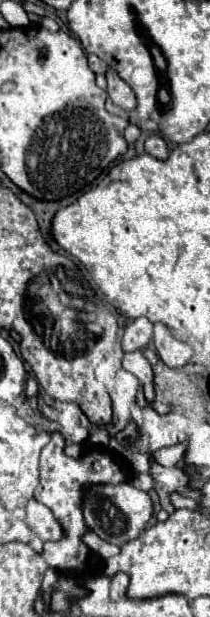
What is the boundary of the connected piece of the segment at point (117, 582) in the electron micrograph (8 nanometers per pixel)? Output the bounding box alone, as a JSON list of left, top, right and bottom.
[110,572,130,600]

